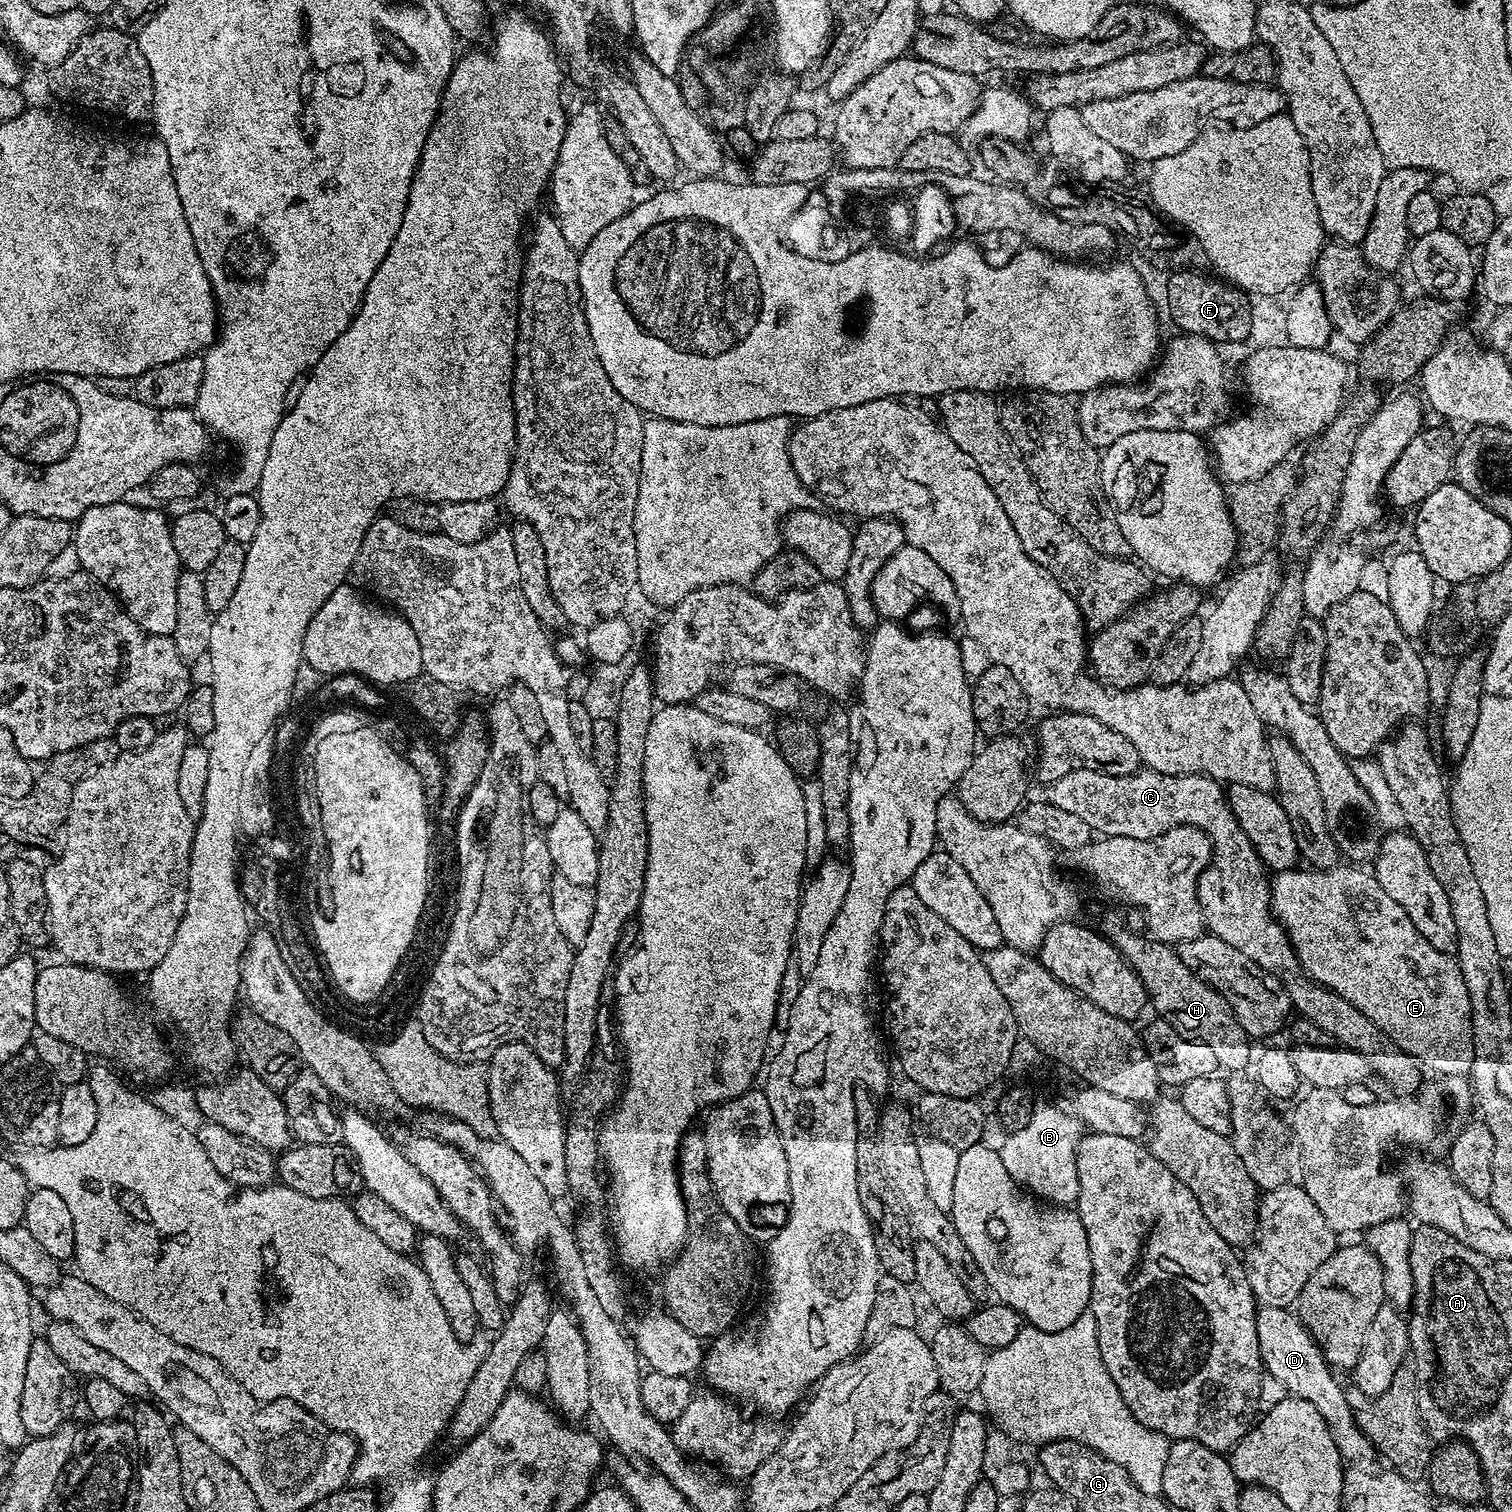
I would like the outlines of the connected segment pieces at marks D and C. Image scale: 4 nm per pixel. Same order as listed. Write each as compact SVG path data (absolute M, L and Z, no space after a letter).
M1262 1306L1257 1309L1256 1330L1261 1363L1267 1375L1277 1378L1287 1393L1310 1402L1318 1410L1318 1414L1322 1414L1334 1438L1334 1446L1338 1446L1345 1461L1368 1462L1374 1456L1374 1447L1355 1420L1347 1402L1345 1385L1336 1381L1337 1373L1324 1361L1320 1348L1305 1330L1299 1317L1288 1308Z
M1074 770L1070 774L1066 774L1061 780L1055 781L1054 788L1056 788L1056 796L1054 802L1058 806L1062 806L1062 810L1070 810L1070 814L1078 814L1078 818L1082 818L1087 822L1089 829L1093 833L1099 834L1101 837L1105 836L1121 836L1122 838L1138 838L1145 840L1146 838L1154 838L1158 834L1162 834L1166 830L1176 828L1180 824L1189 824L1195 828L1201 828L1203 832L1212 840L1212 850L1214 859L1211 861L1209 867L1205 868L1200 873L1198 881L1198 905L1202 913L1204 927L1211 935L1222 938L1222 942L1226 942L1230 946L1234 946L1234 950L1238 950L1242 954L1246 954L1246 958L1257 969L1265 970L1269 968L1270 971L1276 972L1279 968L1288 968L1294 964L1294 953L1292 945L1288 943L1288 933L1280 927L1279 923L1270 915L1270 880L1266 875L1266 869L1260 862L1259 856L1252 851L1252 843L1246 838L1244 831L1238 826L1236 819L1232 812L1228 809L1228 802L1226 799L1226 792L1217 781L1211 780L1208 776L1175 776L1174 774L1162 774L1161 772L1154 772L1151 770L1141 770L1139 772L1131 772L1128 776L1115 776L1114 774L1106 774L1105 772L1095 772L1094 770Z

